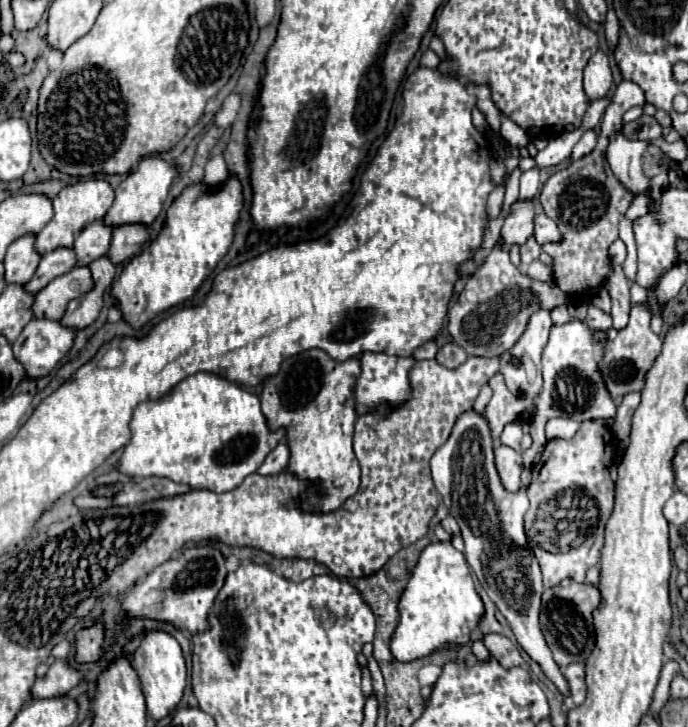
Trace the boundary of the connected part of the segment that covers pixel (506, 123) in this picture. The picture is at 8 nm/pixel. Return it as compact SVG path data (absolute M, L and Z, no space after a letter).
M502 115L502 127L500 127L502 137L512 145L512 147L526 147L528 145L528 135L522 131L514 121L510 121L506 115Z

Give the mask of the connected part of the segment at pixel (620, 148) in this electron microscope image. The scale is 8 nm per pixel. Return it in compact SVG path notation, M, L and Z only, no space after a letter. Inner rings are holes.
M622 131L610 137L606 149L606 161L614 173L614 177L632 193L632 197L648 195L648 211L656 213L660 209L660 193L668 189L668 179L652 179L642 171L642 153L646 149L644 141L632 141L624 137Z

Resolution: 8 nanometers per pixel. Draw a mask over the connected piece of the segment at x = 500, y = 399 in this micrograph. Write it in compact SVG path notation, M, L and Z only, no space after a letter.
M496 373L490 381L490 387L494 389L494 395L490 399L490 403L486 405L486 419L490 423L490 429L492 429L492 437L498 439L504 425L508 425L510 421L514 421L516 417L520 417L520 413L530 405L528 399L518 399L516 395L512 395L504 381L502 381L502 375Z

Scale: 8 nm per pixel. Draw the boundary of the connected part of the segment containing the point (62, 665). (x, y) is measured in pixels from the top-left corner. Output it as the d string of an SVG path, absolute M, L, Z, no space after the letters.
M56 661L50 665L48 673L34 683L32 697L60 697L74 689L80 679L82 671L68 667L66 661Z

